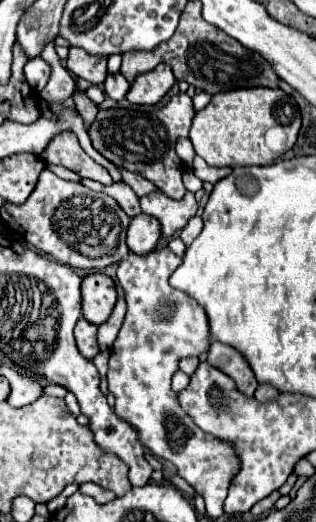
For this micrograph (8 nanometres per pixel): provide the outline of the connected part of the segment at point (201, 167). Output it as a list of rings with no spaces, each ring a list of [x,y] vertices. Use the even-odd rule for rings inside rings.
[[[200,156],[194,158],[194,166],[192,166],[194,174],[204,180],[204,182],[210,182],[210,184],[216,184],[218,180],[222,180],[224,176],[228,176],[232,172],[232,168],[214,168],[214,166],[208,166]]]

